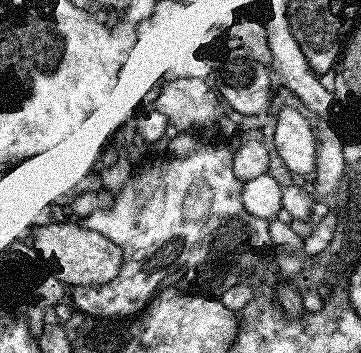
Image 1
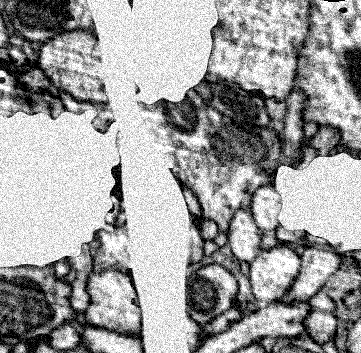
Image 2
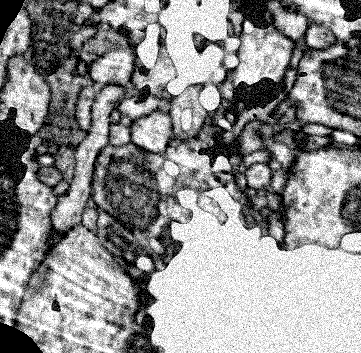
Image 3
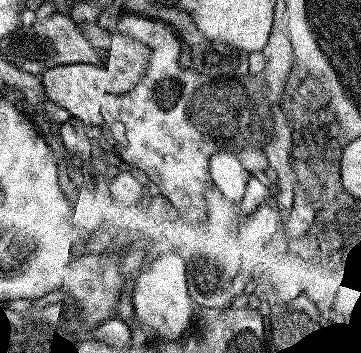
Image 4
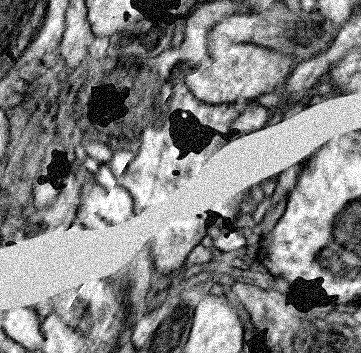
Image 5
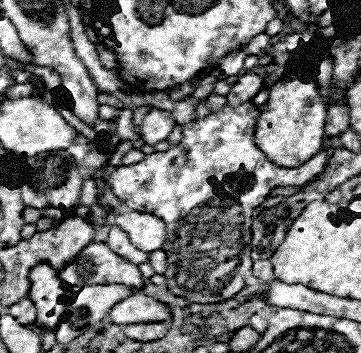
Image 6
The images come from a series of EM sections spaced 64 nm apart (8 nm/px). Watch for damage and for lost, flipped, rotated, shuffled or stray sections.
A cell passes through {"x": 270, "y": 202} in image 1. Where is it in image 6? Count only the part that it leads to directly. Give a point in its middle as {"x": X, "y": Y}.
{"x": 146, "y": 232}

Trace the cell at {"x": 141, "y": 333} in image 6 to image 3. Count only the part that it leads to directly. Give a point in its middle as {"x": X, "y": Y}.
{"x": 82, "y": 109}

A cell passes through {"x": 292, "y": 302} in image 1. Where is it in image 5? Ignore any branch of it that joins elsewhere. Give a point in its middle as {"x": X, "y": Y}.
{"x": 33, "y": 69}

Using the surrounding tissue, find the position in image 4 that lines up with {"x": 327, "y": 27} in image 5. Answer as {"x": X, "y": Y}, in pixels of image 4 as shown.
{"x": 6, "y": 42}

